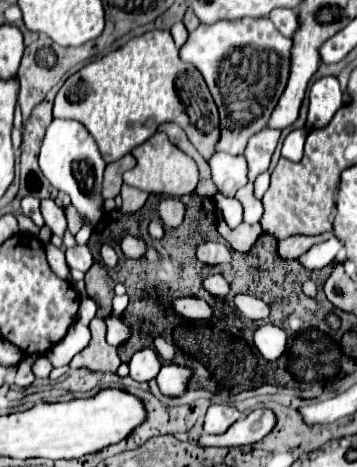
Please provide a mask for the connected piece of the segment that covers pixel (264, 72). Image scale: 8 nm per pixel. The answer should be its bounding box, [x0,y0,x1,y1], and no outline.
[180,20,292,154]

